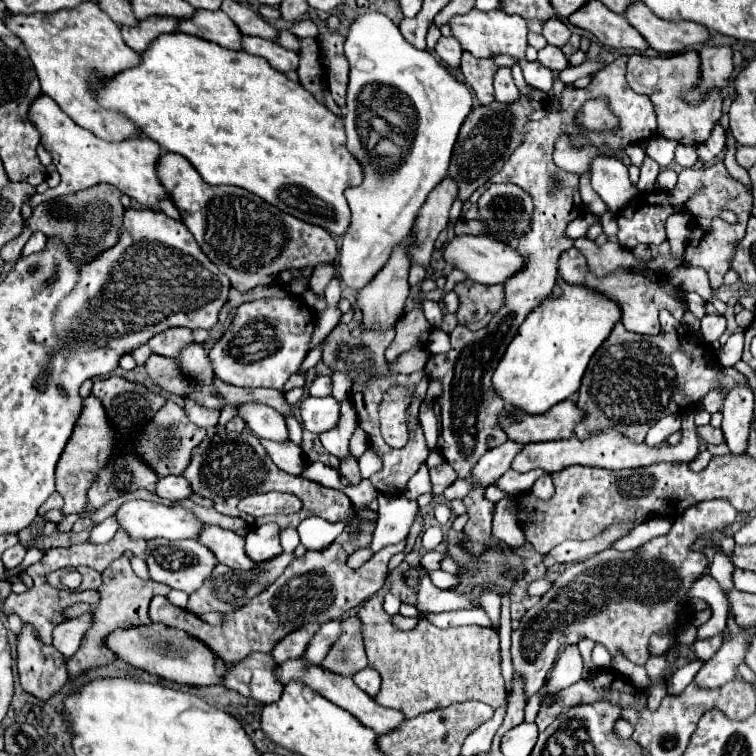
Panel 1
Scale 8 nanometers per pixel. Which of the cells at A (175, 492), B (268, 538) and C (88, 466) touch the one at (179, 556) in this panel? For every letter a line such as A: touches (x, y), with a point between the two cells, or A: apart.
A: apart
B: apart
C: apart

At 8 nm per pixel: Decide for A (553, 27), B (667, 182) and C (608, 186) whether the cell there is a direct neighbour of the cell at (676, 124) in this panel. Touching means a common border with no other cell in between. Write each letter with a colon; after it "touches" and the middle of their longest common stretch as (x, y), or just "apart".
A: apart
B: apart
C: apart

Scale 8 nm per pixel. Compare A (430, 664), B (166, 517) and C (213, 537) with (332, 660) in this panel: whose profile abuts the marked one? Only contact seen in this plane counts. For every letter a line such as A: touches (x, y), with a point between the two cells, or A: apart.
A: touches (362, 640)
B: apart
C: apart

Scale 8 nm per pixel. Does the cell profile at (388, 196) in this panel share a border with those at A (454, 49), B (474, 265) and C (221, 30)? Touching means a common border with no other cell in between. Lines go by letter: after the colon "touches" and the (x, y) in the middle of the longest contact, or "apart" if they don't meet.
A: touches (441, 60)
B: apart
C: apart

